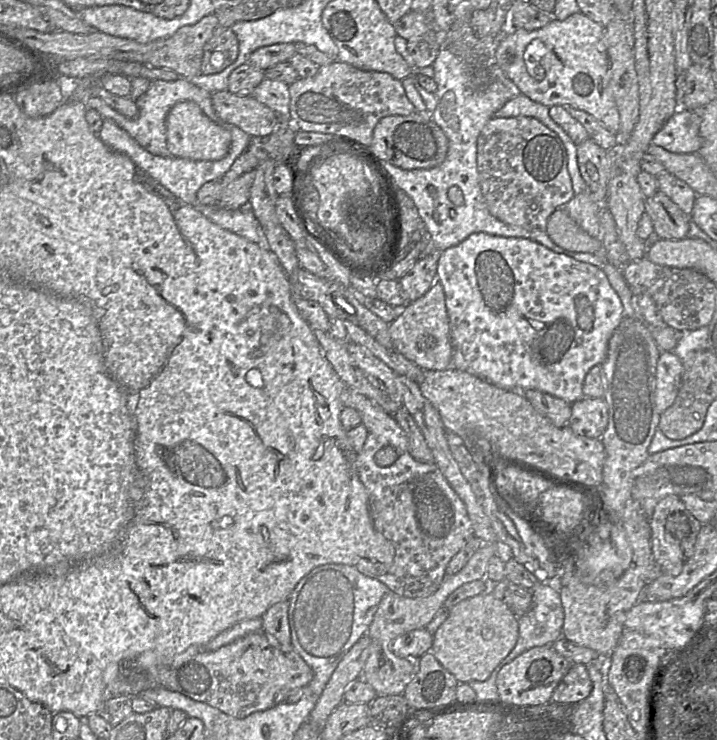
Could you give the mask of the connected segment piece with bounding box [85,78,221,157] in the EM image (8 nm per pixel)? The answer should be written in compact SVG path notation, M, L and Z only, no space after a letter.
M185 78L175 81L152 81L148 90L136 100L139 109L139 114L136 118L127 118L121 115L98 97L87 98L85 103L88 109L96 110L103 119L112 119L148 152L157 156L169 157L171 154L167 145L166 117L176 103L187 100L197 103L212 121L221 123L221 119L217 116L212 106L212 93L190 83Z

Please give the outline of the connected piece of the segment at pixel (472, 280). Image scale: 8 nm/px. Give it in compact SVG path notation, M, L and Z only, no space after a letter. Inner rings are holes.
M473 233L458 245L439 253L437 279L442 284L445 293L445 304L449 317L452 346L452 367L485 379L486 381L506 390L517 390L524 394L528 389L535 389L563 399L569 404L584 397L582 387L586 374L593 366L601 364L604 361L607 353L608 341L616 327L626 315L620 297L612 288L602 268L580 262L564 254L556 253L527 238L502 237L487 233ZM577 296L584 296L587 298L593 308L594 322L590 330L584 330L580 328L578 324L578 313L574 303Z

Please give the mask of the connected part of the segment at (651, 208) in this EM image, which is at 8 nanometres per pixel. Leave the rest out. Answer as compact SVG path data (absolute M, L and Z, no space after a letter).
M662 192L645 200L645 212L653 222L654 231L661 239L687 237L692 218Z

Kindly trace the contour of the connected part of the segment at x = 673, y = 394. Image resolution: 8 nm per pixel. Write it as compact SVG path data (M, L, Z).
M673 351L661 352L657 369L654 401L659 414L675 401L680 389L683 361Z

